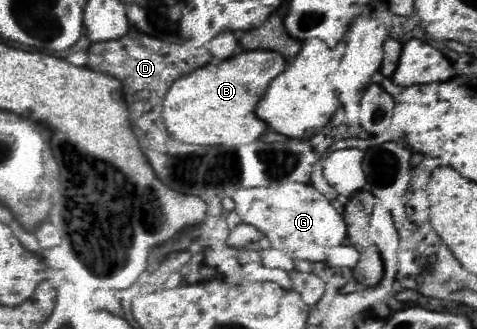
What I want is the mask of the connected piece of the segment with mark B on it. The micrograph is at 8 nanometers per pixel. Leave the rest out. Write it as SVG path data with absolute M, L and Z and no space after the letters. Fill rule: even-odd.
M240 51L220 63L206 63L172 81L162 99L162 121L166 131L184 143L236 147L256 141L266 125L256 119L254 107L260 93L284 69L284 57L276 51Z

